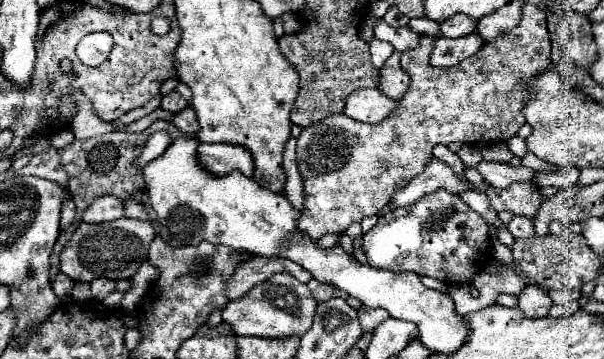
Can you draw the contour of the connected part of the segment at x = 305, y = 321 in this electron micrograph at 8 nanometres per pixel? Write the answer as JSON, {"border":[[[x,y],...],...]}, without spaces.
{"border":[[[277,273],[271,279],[255,285],[245,297],[231,301],[223,311],[223,321],[227,321],[237,335],[249,337],[269,337],[269,339],[287,339],[287,337],[303,337],[317,309],[317,301],[313,299],[307,285],[299,283],[293,275]]]}

